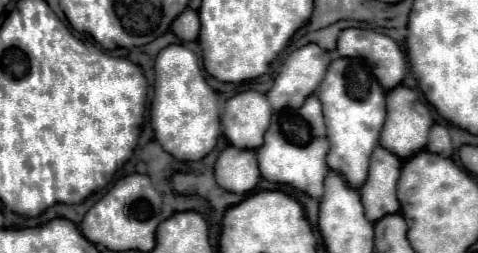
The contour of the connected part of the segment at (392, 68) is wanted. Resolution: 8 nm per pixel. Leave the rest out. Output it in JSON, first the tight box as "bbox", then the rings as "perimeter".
{"bbox":[336,29,406,91],"perimeter":[[[344,29],[336,53],[340,57],[364,57],[386,91],[400,85],[406,73],[406,57],[394,39],[370,29]]]}

